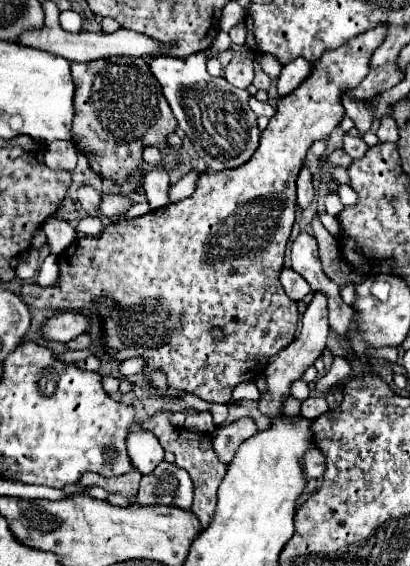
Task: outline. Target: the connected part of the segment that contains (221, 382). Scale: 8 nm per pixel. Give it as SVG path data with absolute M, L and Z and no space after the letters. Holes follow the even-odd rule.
M378 25L374 29L364 31L362 35L352 37L350 41L346 41L342 47L334 49L334 51L326 51L314 65L310 75L302 81L300 87L296 87L292 93L284 95L278 103L276 115L270 119L268 127L262 131L260 137L260 147L256 149L256 153L252 155L252 159L236 169L224 169L224 171L204 171L196 183L196 191L192 197L172 203L168 207L162 207L158 211L150 211L144 217L136 217L136 219L128 219L128 221L118 221L118 223L110 223L104 233L100 237L82 237L76 241L74 245L74 253L72 253L72 245L64 251L62 261L66 267L60 267L60 279L56 285L52 287L40 287L36 283L24 285L20 291L20 297L26 305L36 307L36 309L92 309L92 299L96 297L112 297L114 301L118 301L118 309L114 311L100 311L104 317L104 345L108 347L108 353L118 359L130 359L130 357L144 357L146 359L146 367L144 367L144 377L148 379L150 369L162 369L168 375L168 383L170 383L170 395L176 397L178 391L190 391L196 393L200 399L204 401L214 401L214 403L228 403L232 399L232 391L238 383L242 381L254 381L258 375L264 375L264 365L268 365L270 357L276 355L280 349L284 349L288 343L294 341L296 335L296 327L300 321L300 313L298 307L292 299L286 297L282 285L280 285L280 271L282 271L282 263L284 263L284 251L286 251L286 241L290 237L292 225L294 225L294 211L296 211L296 177L304 165L304 157L310 149L310 145L318 139L326 139L342 121L344 117L344 105L342 105L342 95L348 89L354 89L356 85L360 85L360 81L368 75L370 71L370 57L372 53L382 45L382 41L386 39L388 33L388 25ZM212 327L222 327L226 337L224 341L216 343L210 337L210 329Z

